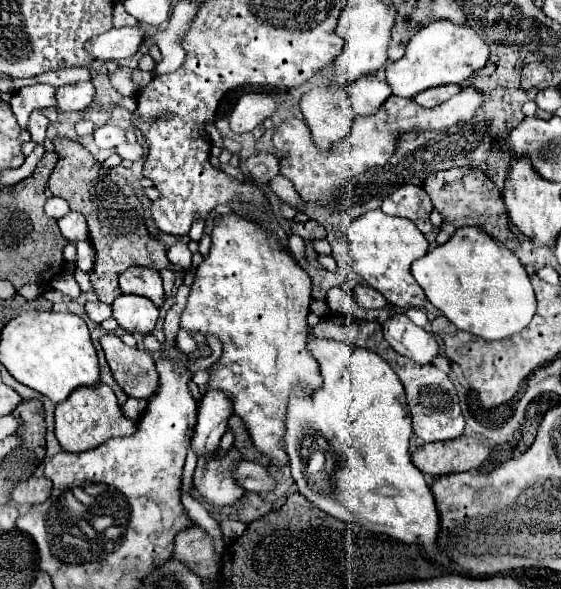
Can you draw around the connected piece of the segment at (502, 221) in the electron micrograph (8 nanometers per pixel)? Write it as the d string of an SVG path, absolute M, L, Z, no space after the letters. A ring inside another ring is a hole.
M450 168L444 172L434 172L424 180L422 188L428 192L434 210L444 218L444 224L436 236L438 244L448 242L450 236L462 226L476 226L502 242L508 250L516 250L520 246L518 236L510 230L506 206L500 198L500 192L482 168Z

